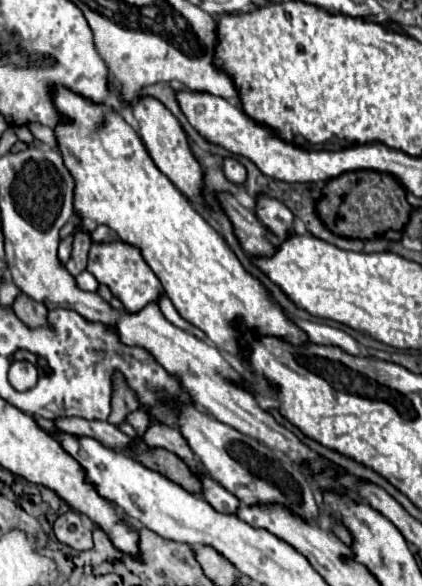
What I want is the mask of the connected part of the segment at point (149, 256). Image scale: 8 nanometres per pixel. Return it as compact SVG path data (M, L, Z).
M55 90L51 98L55 98L55 110L63 114L63 122L53 132L63 162L75 180L73 206L81 218L73 234L59 244L59 260L63 264L71 256L77 232L91 234L97 226L105 224L121 242L141 252L177 312L201 328L221 350L237 354L237 328L231 326L233 318L239 318L243 328L255 328L265 336L281 336L293 344L307 340L305 332L289 322L281 308L269 300L261 282L243 270L217 230L155 166L137 132L117 110L103 102L79 98L71 90Z

